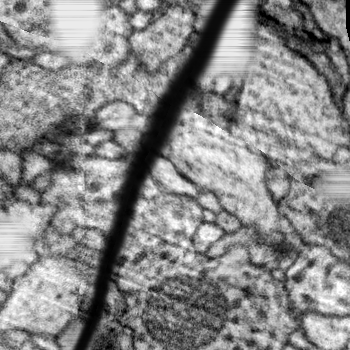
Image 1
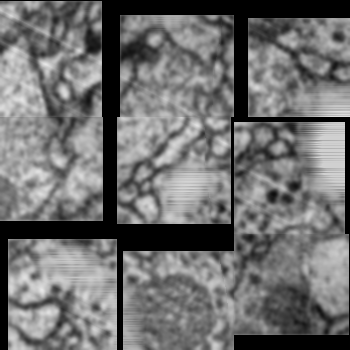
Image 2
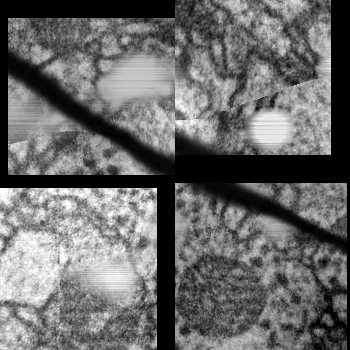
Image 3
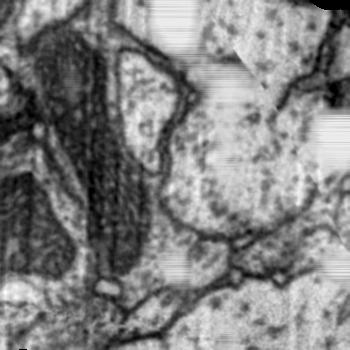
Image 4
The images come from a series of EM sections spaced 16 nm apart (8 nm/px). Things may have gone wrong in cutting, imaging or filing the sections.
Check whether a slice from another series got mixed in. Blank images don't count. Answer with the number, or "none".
4

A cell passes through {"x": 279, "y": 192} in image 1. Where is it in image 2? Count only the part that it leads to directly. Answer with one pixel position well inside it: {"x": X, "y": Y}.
{"x": 59, "y": 157}

